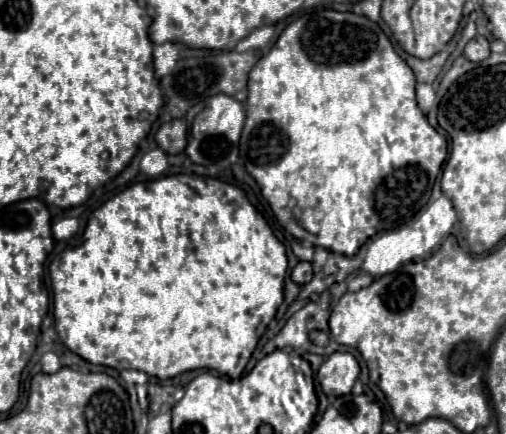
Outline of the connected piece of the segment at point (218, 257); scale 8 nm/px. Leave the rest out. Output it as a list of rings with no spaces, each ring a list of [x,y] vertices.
[[[168,175],[168,177],[134,183],[122,193],[118,193],[114,199],[106,201],[102,207],[98,207],[88,219],[88,225],[84,231],[84,243],[56,255],[56,259],[52,259],[48,269],[50,269],[52,293],[54,293],[56,331],[62,343],[70,351],[86,359],[88,363],[114,367],[118,371],[138,369],[158,379],[170,379],[184,371],[194,371],[194,369],[212,369],[236,381],[244,373],[252,351],[256,349],[262,333],[266,331],[268,323],[274,319],[278,307],[284,301],[282,285],[284,285],[284,277],[288,269],[288,259],[286,259],[286,247],[278,241],[268,221],[248,201],[246,193],[240,187],[224,183],[214,177]]]

